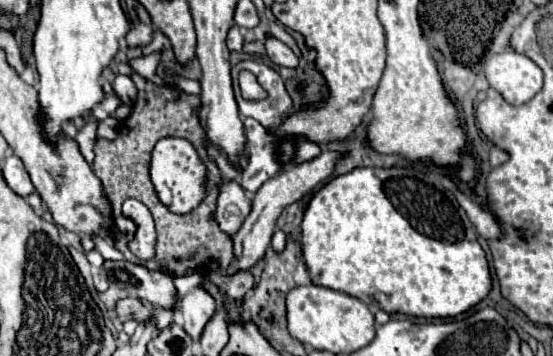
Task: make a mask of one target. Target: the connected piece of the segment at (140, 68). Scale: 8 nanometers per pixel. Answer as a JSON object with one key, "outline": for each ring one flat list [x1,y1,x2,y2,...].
{"outline":[[149,54,149,56,141,56,141,58,133,58,129,60,129,66,133,72,137,72,139,76,147,78,149,82,163,82,161,76,157,76,157,64,159,64,159,54]]}

